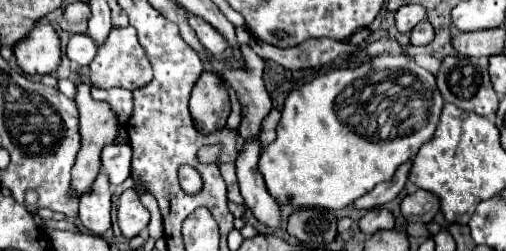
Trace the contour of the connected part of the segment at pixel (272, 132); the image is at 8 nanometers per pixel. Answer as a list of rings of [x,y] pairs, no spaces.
[[[272,109],[268,113],[268,117],[262,121],[262,129],[260,129],[260,143],[262,143],[262,147],[270,145],[276,139],[276,125],[278,125],[278,121],[280,121],[280,111],[276,111],[276,109]]]

